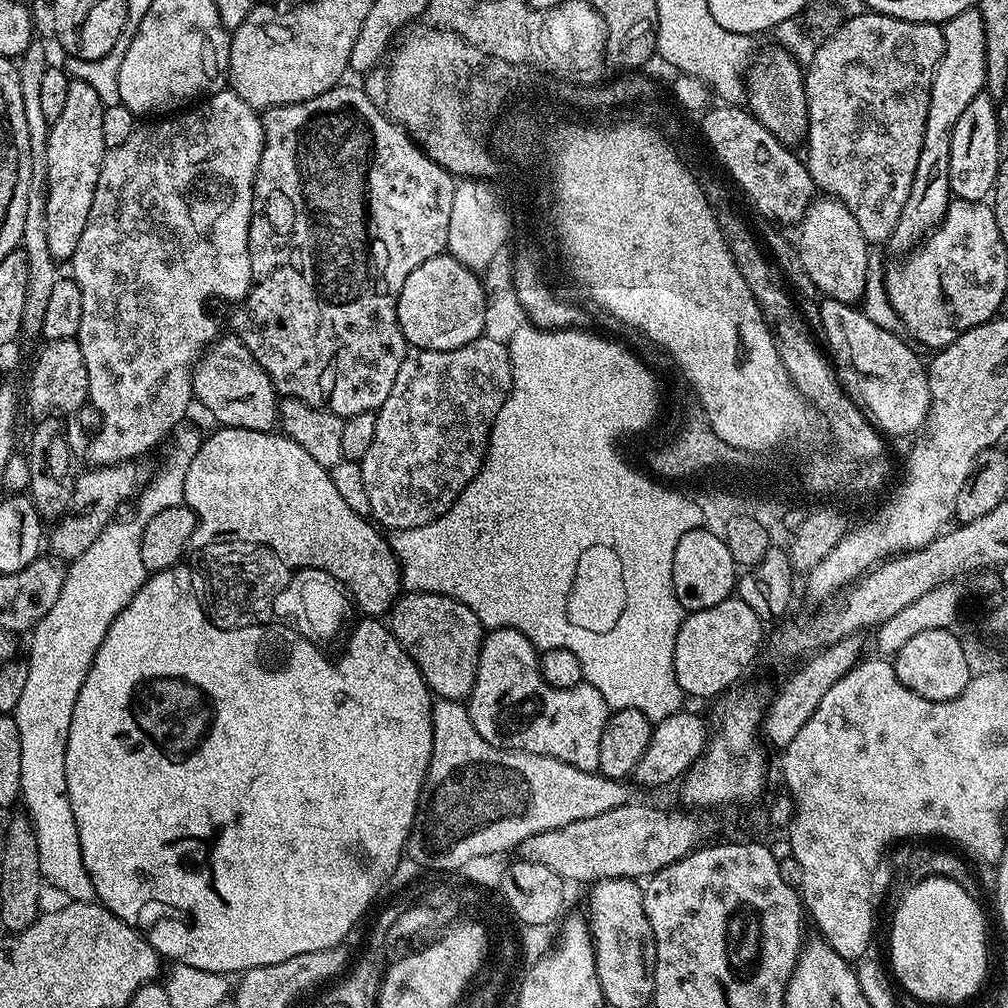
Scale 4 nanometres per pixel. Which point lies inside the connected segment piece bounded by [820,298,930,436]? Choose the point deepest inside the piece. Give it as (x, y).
(887, 380)

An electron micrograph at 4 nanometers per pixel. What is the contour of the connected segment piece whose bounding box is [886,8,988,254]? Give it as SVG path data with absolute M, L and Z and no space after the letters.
M967 8L958 18L950 18L943 25L944 53L936 63L936 73L930 90L930 106L926 114L926 130L922 134L922 154L918 154L918 170L914 170L914 182L910 186L910 198L902 206L898 226L886 242L899 254L907 254L934 231L942 221L950 203L950 138L962 110L970 106L973 98L985 91L986 34L984 23L976 8Z

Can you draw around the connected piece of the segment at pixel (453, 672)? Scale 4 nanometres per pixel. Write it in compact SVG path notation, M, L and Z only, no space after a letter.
M405 591L392 606L390 627L394 638L404 647L406 654L418 666L422 678L428 684L428 691L441 700L467 701L474 690L478 674L478 658L484 645L486 629L470 606L462 606L449 596L440 596L437 592Z

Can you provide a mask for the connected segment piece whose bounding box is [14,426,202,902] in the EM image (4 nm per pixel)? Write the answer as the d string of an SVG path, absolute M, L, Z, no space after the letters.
M187 426L176 429L167 445L168 453L165 454L160 469L157 472L155 469L154 475L138 493L138 499L135 501L136 517L133 520L124 520L121 524L107 524L102 534L94 538L94 543L87 550L82 550L77 560L67 565L58 602L50 606L50 614L46 614L44 620L39 620L30 633L32 645L28 648L28 656L26 655L26 686L14 713L18 722L18 738L22 738L20 795L25 808L23 811L32 825L32 833L36 835L41 877L47 883L49 880L58 891L65 892L68 895L67 899L72 902L88 902L96 895L90 882L90 874L82 862L78 826L74 822L74 810L70 806L66 790L66 742L70 734L74 702L78 702L78 690L82 690L82 682L86 682L86 674L90 674L90 666L98 654L98 646L102 646L106 638L106 630L110 630L114 618L118 618L118 614L127 606L130 598L138 594L138 590L150 575L146 566L142 566L142 530L146 522L154 518L154 514L184 503L186 470L190 470L190 462L194 462L194 454L198 454L201 443L202 435L200 436L198 429Z

